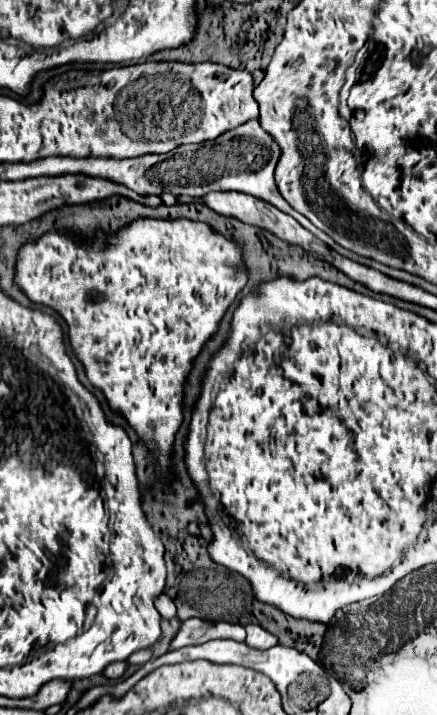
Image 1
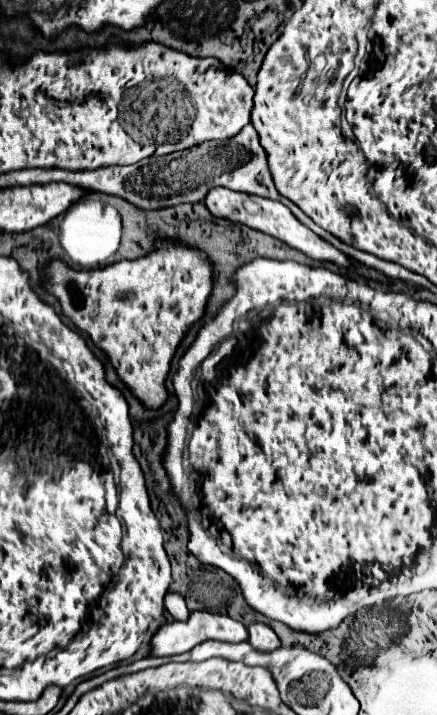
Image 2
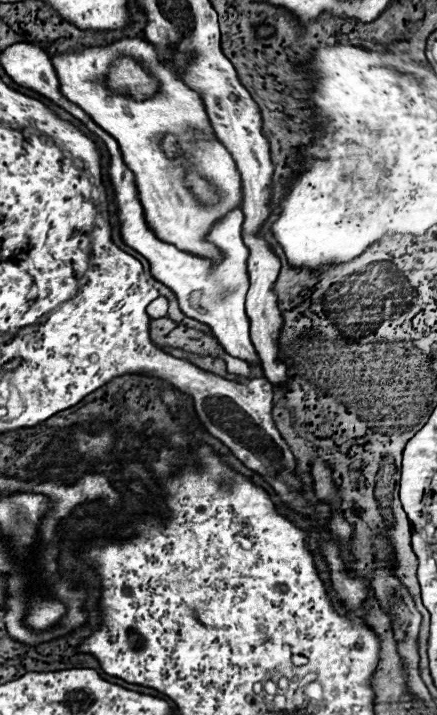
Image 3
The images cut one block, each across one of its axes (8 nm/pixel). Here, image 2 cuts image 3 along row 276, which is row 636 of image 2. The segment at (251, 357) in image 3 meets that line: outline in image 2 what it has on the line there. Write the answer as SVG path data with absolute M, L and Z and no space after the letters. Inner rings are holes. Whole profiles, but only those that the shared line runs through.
M192 612L186 622L170 622L164 624L152 638L152 656L174 656L192 650L196 644L202 644L206 640L222 640L222 642L244 642L248 640L248 630L244 624L222 616L222 614L210 614L210 612Z

